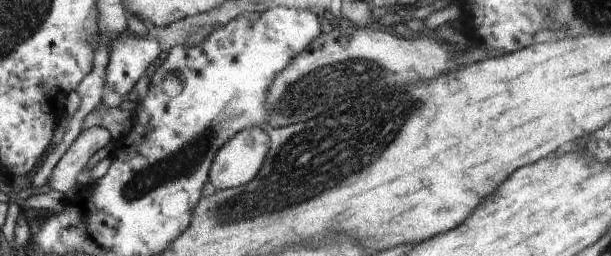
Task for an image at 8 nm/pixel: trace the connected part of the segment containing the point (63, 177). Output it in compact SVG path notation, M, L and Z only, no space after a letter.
M102 127L82 130L70 149L56 163L47 182L50 188L66 194L76 185L78 174L88 168L97 157L104 154L104 149L110 141L110 133Z

